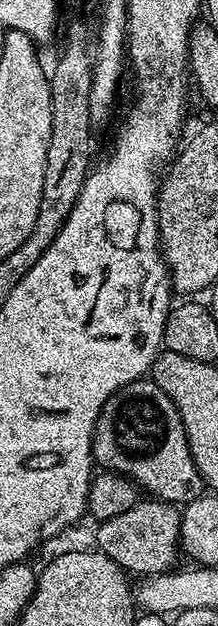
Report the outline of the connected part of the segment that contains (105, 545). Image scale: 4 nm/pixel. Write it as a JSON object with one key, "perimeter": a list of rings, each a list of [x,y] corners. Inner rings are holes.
{"perimeter":[[[139,501],[127,513],[119,513],[119,517],[100,520],[96,528],[97,544],[96,546],[111,561],[115,561],[124,567],[126,572],[139,575],[138,577],[158,576],[168,572],[174,566],[177,555],[179,559],[179,544],[181,541],[181,511],[172,503],[162,503],[160,501]]]}

